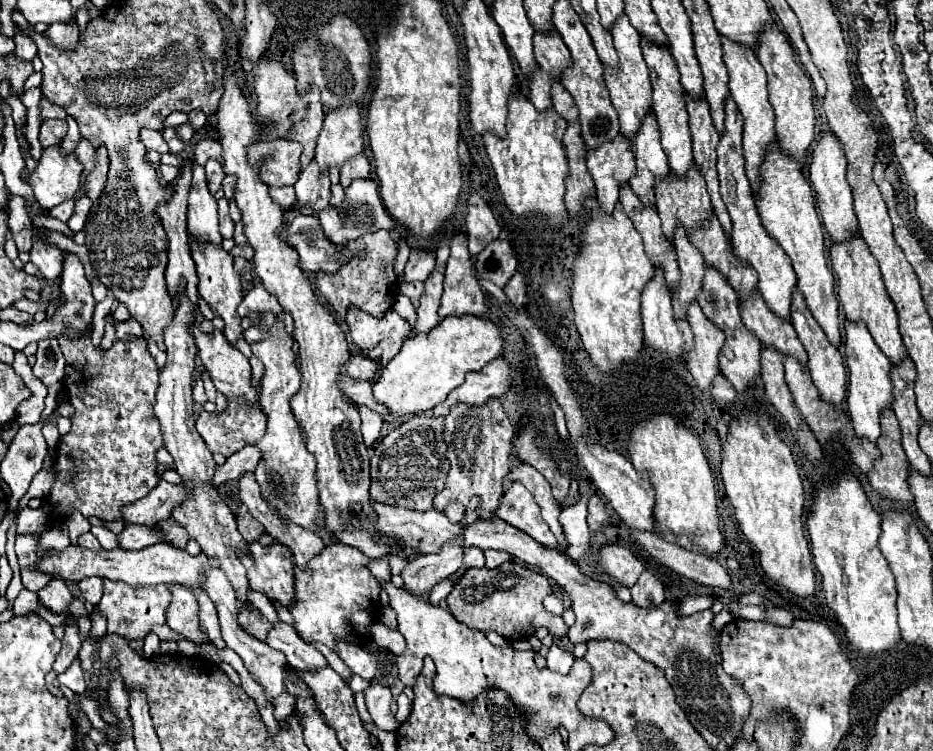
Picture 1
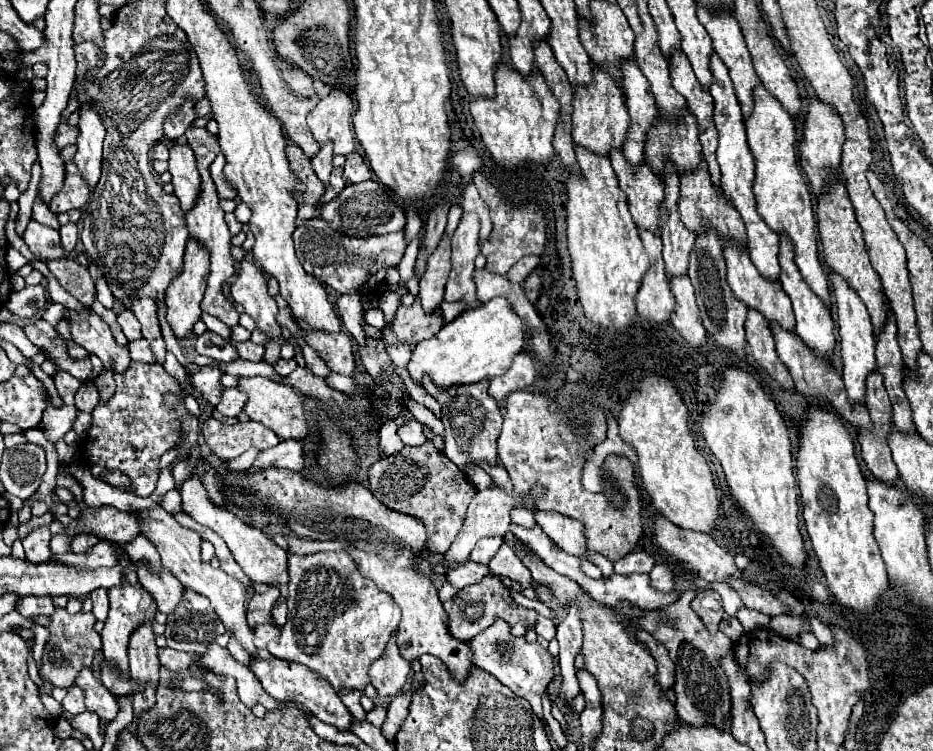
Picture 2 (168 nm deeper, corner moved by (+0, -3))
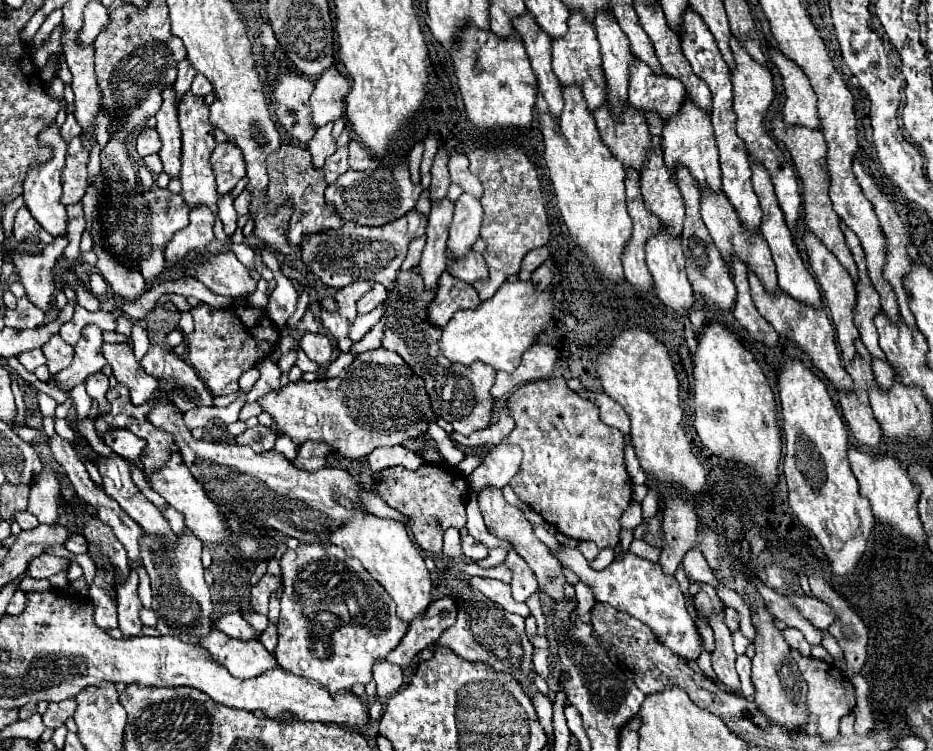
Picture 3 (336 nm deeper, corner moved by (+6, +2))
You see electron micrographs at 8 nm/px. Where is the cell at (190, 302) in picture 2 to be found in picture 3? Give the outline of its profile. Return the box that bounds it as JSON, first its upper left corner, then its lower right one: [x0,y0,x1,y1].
[165,209,213,269]

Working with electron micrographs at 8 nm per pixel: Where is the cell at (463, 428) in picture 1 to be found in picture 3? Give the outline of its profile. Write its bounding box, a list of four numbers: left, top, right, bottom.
[383,273,495,437]

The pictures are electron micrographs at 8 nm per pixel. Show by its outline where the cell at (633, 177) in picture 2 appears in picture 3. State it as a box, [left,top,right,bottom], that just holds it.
[593,105,651,173]

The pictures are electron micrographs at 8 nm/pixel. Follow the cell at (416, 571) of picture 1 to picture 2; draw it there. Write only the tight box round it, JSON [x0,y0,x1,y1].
[445,484,525,564]

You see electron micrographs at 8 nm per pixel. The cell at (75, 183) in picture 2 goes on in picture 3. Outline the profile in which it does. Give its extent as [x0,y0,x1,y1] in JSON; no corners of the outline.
[61,137,89,205]

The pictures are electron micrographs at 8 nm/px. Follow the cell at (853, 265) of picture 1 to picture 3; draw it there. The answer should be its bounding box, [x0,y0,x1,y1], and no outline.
[773,119,857,283]

